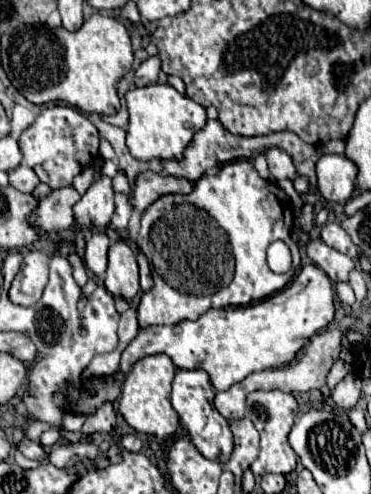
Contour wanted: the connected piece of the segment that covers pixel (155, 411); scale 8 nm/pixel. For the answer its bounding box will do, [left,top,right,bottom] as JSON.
[119,354,179,438]

